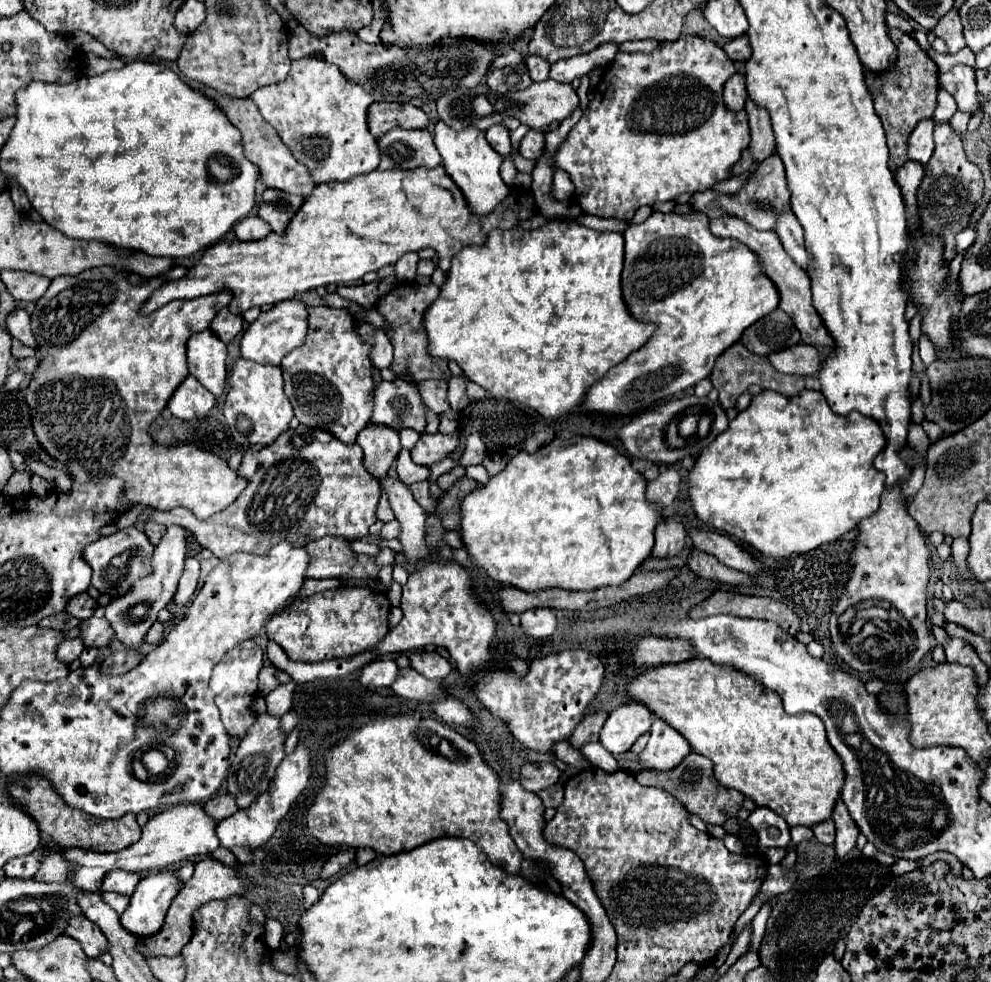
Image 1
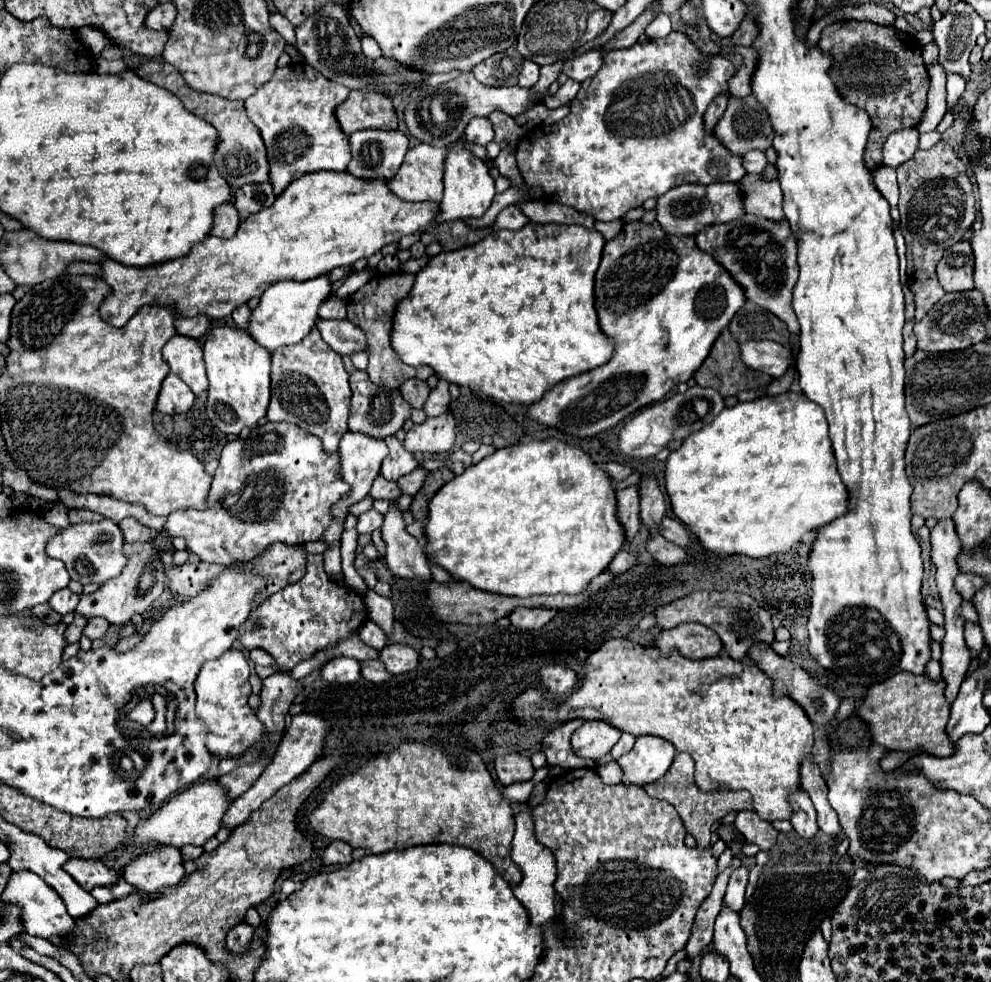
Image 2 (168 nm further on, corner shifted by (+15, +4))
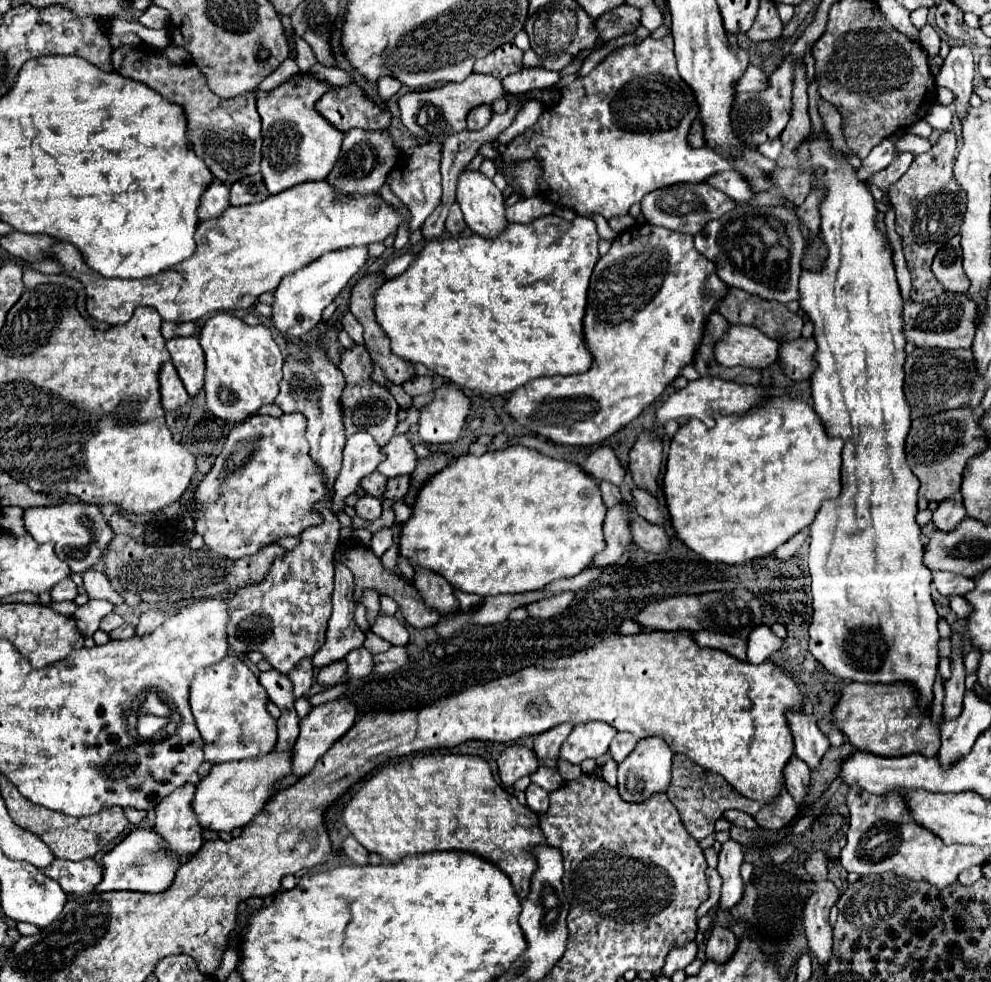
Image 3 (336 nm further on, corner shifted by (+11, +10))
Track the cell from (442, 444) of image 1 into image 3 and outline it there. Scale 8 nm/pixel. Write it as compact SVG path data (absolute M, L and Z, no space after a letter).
M442 384L434 392L434 400L420 410L420 436L428 444L444 444L458 440L464 420L470 412L470 400L454 384Z

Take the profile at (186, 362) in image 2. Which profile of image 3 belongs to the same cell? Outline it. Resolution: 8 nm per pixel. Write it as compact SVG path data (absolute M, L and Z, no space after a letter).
M172 338L166 342L172 364L190 396L196 396L204 386L204 352L198 338Z

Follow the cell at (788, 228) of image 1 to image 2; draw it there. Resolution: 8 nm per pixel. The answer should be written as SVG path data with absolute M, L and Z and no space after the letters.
M748 174L742 178L742 190L746 198L746 212L752 216L760 216L772 222L782 222L784 212L782 212L782 194L780 194L780 184L776 180L764 182L760 180L760 174Z

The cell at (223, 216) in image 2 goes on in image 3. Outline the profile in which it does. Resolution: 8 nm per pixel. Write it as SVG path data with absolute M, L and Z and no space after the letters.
M212 180L210 186L206 188L206 192L200 198L200 206L198 206L198 218L200 220L210 220L220 216L220 212L224 212L224 208L228 208L228 196L230 190L226 188L224 182L220 180Z

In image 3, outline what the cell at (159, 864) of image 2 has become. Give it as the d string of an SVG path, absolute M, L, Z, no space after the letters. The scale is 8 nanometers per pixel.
M184 784L182 788L176 788L164 800L160 800L160 804L156 806L154 828L164 838L164 848L166 852L170 852L170 856L190 858L204 844L204 828L200 826L192 810L194 790L194 784Z

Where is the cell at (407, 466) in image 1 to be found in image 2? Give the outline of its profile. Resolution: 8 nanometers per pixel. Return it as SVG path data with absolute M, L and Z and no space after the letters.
M396 436L384 438L384 442L386 442L388 450L390 450L390 454L384 458L382 470L380 470L380 474L382 474L384 478L400 480L404 474L410 474L410 472L418 466L416 458L414 458L408 450L404 450L402 442L398 442Z

